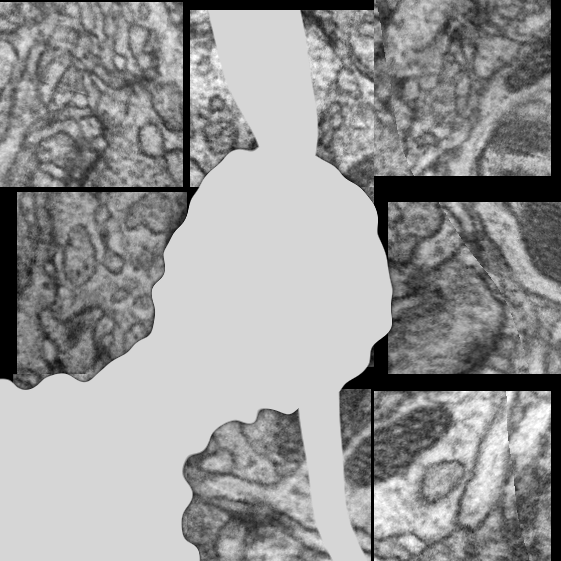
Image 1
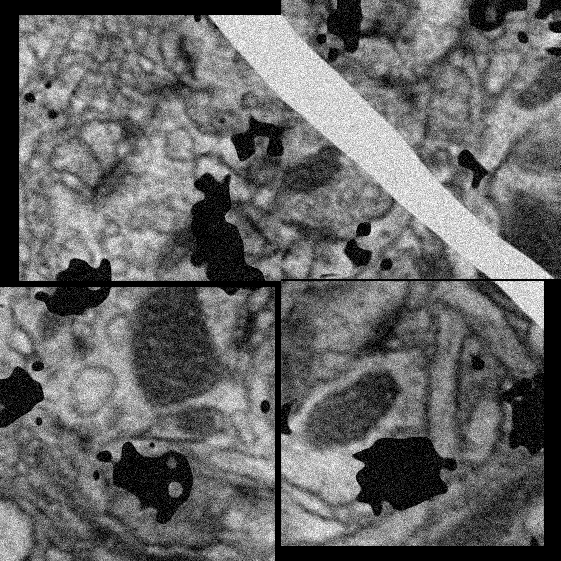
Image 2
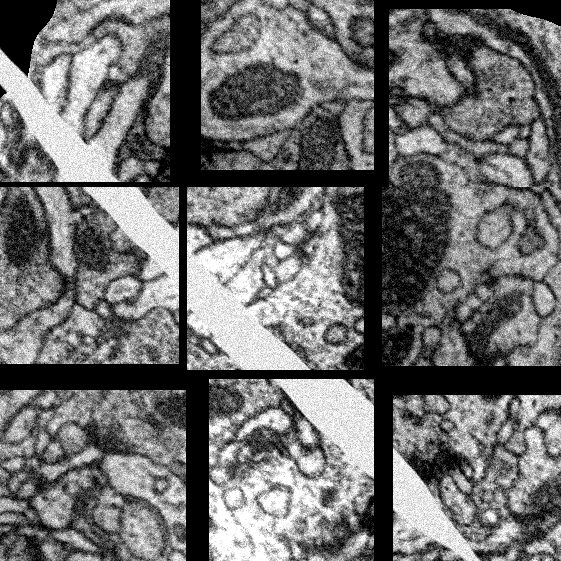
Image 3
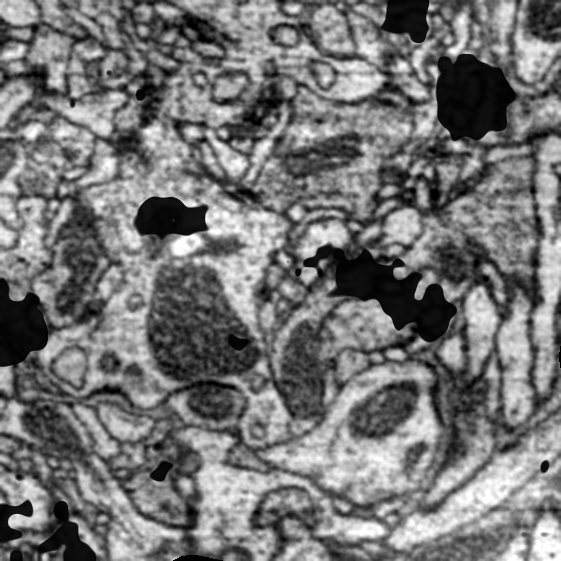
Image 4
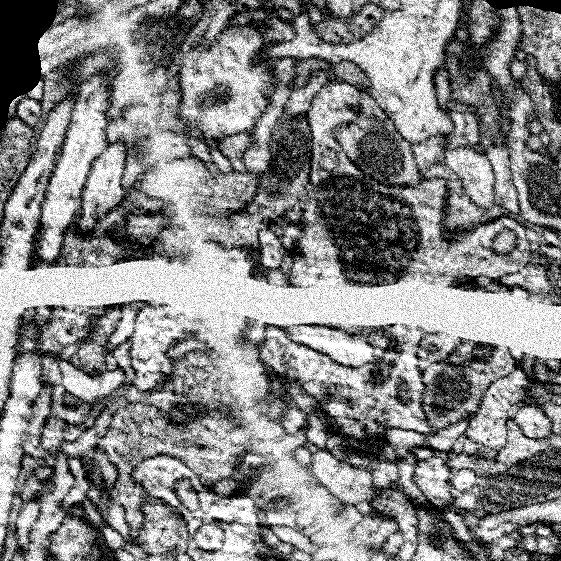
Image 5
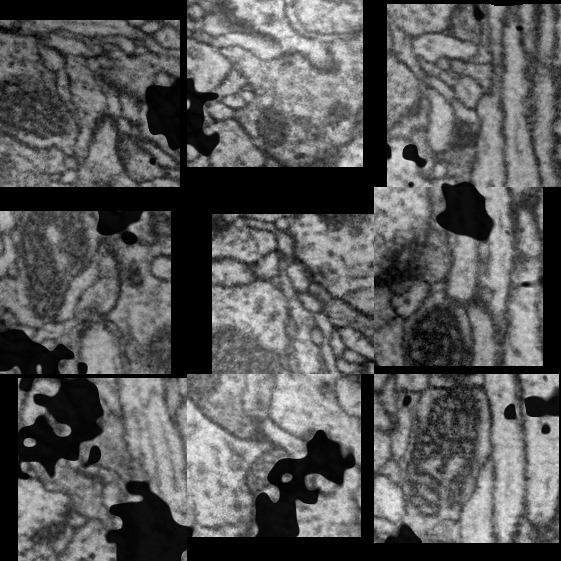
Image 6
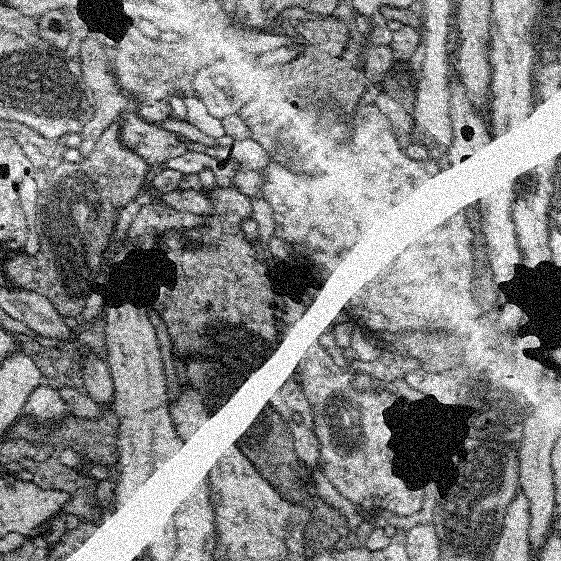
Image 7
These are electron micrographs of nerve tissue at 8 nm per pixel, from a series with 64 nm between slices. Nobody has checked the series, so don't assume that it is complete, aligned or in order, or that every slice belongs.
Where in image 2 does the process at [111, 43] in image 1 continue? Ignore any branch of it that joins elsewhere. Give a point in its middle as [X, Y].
[131, 74]

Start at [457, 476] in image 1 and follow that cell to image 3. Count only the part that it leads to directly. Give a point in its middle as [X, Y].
[243, 32]

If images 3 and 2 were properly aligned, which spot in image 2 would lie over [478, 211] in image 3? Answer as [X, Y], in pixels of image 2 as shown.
[113, 395]

